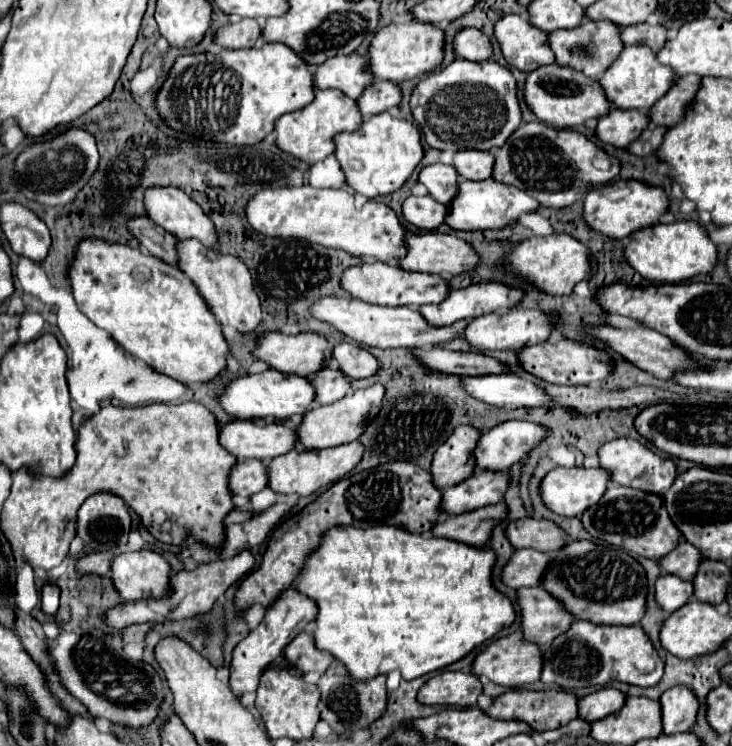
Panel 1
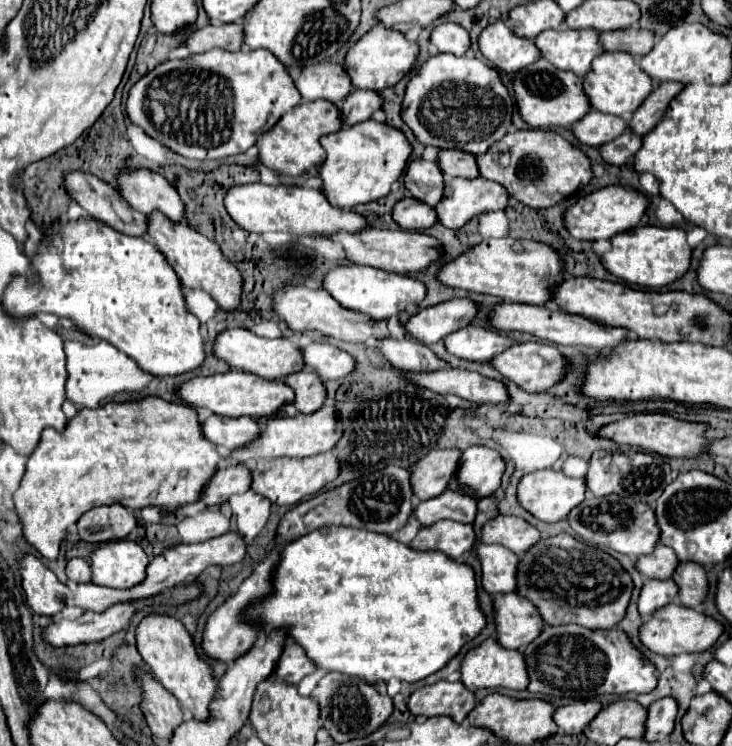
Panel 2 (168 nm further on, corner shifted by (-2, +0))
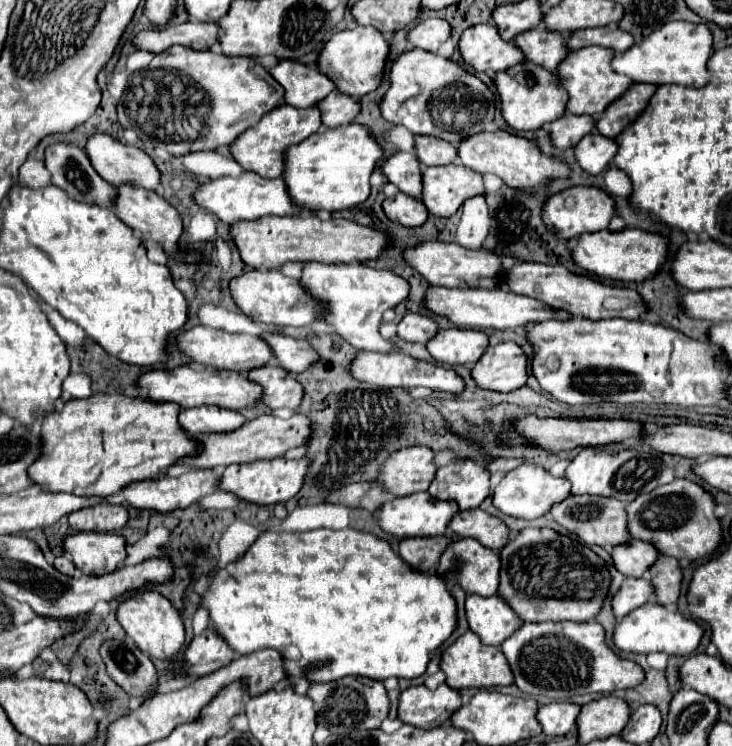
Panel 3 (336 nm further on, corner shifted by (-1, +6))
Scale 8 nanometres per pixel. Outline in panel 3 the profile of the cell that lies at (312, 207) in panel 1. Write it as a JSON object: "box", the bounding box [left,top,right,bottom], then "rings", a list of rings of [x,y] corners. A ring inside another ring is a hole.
{"box":[193,172,301,224],"rings":[[[243,172],[239,176],[221,176],[215,180],[209,180],[205,184],[199,184],[193,192],[195,204],[217,216],[221,222],[229,224],[237,218],[241,220],[257,220],[263,216],[289,216],[289,214],[301,214],[301,210],[293,210],[293,202],[289,202],[289,194],[285,194],[285,184],[281,178],[263,178],[253,172]]]}

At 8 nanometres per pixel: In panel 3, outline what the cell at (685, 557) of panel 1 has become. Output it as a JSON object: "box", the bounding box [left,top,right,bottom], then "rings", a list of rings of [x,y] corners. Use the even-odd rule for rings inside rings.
{"box":[611,540,657,578],"rings":[[[627,540],[625,544],[611,548],[611,560],[613,566],[623,574],[631,578],[641,578],[645,570],[657,560],[657,552],[647,542],[639,540]]]}

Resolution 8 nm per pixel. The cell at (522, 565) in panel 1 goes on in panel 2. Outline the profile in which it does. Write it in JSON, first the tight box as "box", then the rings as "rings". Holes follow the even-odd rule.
{"box":[476,544,520,594],"rings":[[[480,544],[476,554],[482,560],[482,588],[488,594],[514,592],[518,588],[520,558],[500,544]]]}

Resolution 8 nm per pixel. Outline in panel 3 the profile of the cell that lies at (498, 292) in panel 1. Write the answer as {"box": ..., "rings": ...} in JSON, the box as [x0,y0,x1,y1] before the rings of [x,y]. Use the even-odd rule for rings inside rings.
{"box":[397,314,437,342],"rings":[[[405,314],[397,324],[397,336],[407,342],[429,342],[437,332],[437,322],[427,314]]]}

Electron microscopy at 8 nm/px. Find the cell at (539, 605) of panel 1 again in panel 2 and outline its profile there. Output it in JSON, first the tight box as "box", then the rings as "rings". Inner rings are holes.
{"box":[494,592,546,650],"rings":[[[518,592],[494,596],[494,610],[498,642],[502,642],[504,648],[526,650],[526,646],[534,642],[546,626],[538,608]]]}

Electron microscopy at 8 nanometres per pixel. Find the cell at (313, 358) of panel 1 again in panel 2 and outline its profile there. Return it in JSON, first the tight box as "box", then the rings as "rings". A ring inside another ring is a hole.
{"box":[214,328,302,380],"rings":[[[232,328],[232,330],[224,330],[214,346],[214,354],[230,364],[232,370],[246,370],[250,374],[258,374],[262,378],[268,380],[280,380],[286,378],[294,372],[302,370],[302,350],[298,348],[298,344],[290,342],[288,338],[276,338],[276,340],[268,340],[262,338],[258,334],[254,334],[252,330],[246,328]]]}

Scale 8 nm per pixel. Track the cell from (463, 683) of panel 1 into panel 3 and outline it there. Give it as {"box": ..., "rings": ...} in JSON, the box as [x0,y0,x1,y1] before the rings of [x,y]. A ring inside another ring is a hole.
{"box":[399,684,461,730],"rings":[[[441,684],[433,692],[427,690],[425,686],[409,686],[399,696],[399,720],[403,724],[411,724],[411,726],[417,726],[417,728],[423,728],[423,730],[431,730],[431,728],[437,728],[443,722],[447,722],[459,706],[461,706],[459,692],[455,692],[447,684]]]}

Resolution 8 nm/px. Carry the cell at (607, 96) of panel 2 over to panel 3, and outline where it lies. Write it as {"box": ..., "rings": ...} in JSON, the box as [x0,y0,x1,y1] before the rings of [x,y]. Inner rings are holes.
{"box":[557,46,633,118],"rings":[[[585,46],[579,50],[571,50],[563,62],[557,66],[557,78],[559,78],[559,86],[567,90],[569,100],[565,106],[565,112],[571,112],[575,116],[591,116],[597,118],[597,114],[601,114],[601,110],[605,110],[605,106],[609,106],[609,102],[613,102],[613,98],[617,98],[617,94],[621,94],[621,90],[625,90],[625,86],[631,86],[633,82],[629,82],[629,78],[625,76],[617,76],[611,70],[611,58],[613,58],[613,50],[603,50],[601,46]]]}

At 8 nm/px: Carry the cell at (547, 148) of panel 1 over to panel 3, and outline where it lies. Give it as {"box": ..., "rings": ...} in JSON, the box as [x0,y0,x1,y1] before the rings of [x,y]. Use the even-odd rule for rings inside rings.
{"box":[457,130,571,188],"rings":[[[495,130],[495,132],[481,132],[481,134],[473,134],[467,140],[461,140],[457,144],[457,156],[459,160],[475,170],[477,174],[495,174],[499,176],[507,186],[513,188],[531,188],[537,184],[543,184],[551,178],[563,178],[567,176],[571,170],[563,160],[555,160],[545,156],[535,142],[527,140],[527,138],[519,138],[513,136],[505,130]]]}

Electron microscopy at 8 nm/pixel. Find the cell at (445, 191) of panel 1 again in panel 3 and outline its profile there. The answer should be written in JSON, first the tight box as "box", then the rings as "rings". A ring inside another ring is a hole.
{"box":[381,154,421,198],"rings":[[[393,154],[381,164],[381,174],[395,184],[401,192],[419,198],[421,196],[421,172],[419,162],[413,158],[413,154]]]}

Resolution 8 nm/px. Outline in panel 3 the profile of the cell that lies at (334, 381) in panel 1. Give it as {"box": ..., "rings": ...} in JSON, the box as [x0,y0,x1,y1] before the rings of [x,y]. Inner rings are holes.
{"box":[247,362,301,410],"rings":[[[269,362],[261,368],[253,368],[247,374],[247,380],[259,384],[263,388],[261,402],[271,410],[275,408],[297,408],[301,404],[301,384],[289,374],[281,370],[275,362]]]}

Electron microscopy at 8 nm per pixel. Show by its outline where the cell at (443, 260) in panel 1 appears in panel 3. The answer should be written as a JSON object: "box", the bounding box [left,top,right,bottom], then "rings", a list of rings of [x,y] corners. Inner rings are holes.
{"box":[229,214,387,270],"rings":[[[315,214],[305,216],[265,216],[253,222],[233,222],[229,236],[243,264],[255,270],[279,270],[285,262],[365,262],[375,260],[387,246],[383,232],[359,226],[343,218],[319,218]]]}

